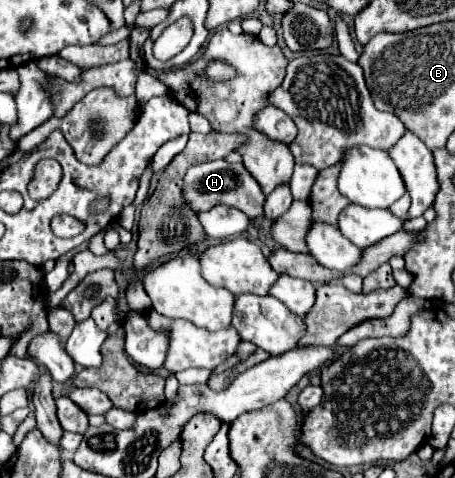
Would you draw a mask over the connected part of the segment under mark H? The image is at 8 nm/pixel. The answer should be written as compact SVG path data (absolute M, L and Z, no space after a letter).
M215 160L215 162L203 162L197 166L191 166L183 178L181 192L183 192L185 204L195 212L211 210L217 204L227 204L227 206L235 206L243 210L249 218L263 216L265 196L243 164L227 164L223 160Z

